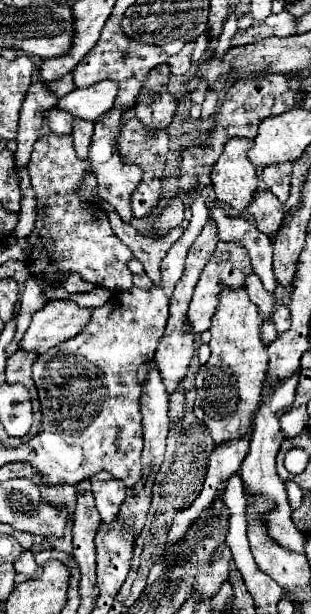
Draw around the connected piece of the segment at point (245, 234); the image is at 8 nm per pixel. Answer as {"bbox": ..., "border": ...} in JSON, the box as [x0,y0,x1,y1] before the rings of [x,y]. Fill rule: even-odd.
{"bbox":[209,201,277,291],"border":[[[213,201],[209,205],[209,217],[215,221],[217,225],[217,237],[219,241],[231,241],[231,243],[241,243],[245,245],[245,249],[249,251],[251,257],[251,265],[255,269],[255,273],[259,275],[259,279],[263,281],[263,285],[269,291],[275,291],[277,281],[273,275],[273,267],[271,267],[271,241],[265,233],[261,233],[255,223],[247,221],[247,219],[239,219],[239,217],[229,217],[225,215],[225,211]]]}

